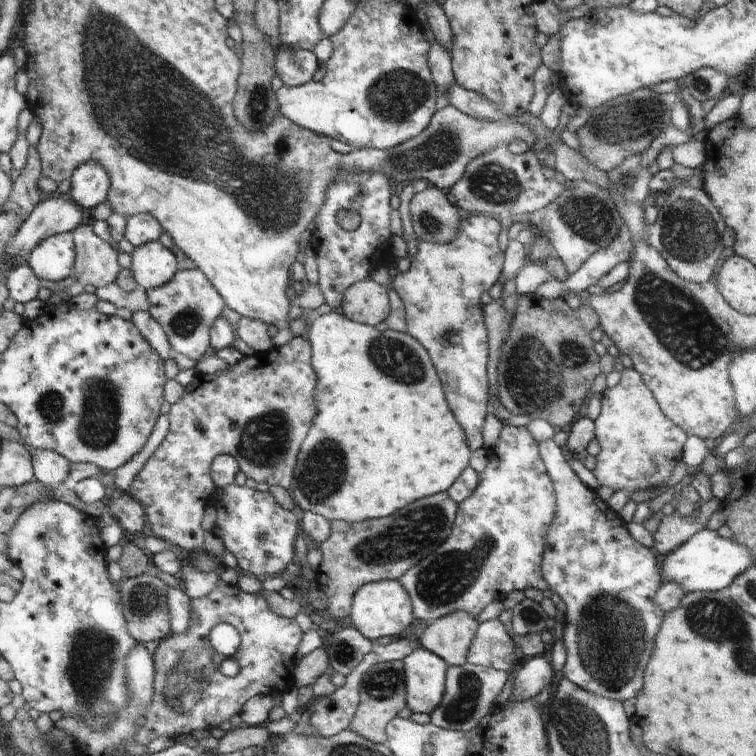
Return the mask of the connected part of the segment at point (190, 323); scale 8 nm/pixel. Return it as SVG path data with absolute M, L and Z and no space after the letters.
M180 269L169 284L150 289L147 294L150 300L149 312L166 330L175 353L200 363L214 350L211 333L227 303L213 281L201 269Z

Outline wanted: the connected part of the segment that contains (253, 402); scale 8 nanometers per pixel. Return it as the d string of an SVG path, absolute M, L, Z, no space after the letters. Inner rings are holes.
M305 335L300 337L294 337L285 346L273 347L269 352L254 353L252 356L243 356L242 360L238 360L234 366L229 366L226 371L216 372L215 374L203 374L197 372L195 380L186 386L186 395L178 403L174 403L171 406L171 411L168 414L171 423L170 435L166 438L166 441L162 444L161 448L158 448L156 454L152 456L152 459L146 464L146 467L138 474L136 481L132 484L129 493L134 499L137 499L142 505L145 506L145 510L149 519L149 533L160 537L170 544L177 545L182 549L189 551L192 555L196 552L204 550L204 512L211 503L216 502L216 498L219 492L215 479L213 476L213 465L221 455L231 455L238 458L239 470L244 472L246 477L249 478L251 484L257 484L260 482L267 483L268 485L280 485L282 488L290 489L292 483L294 464L308 433L308 430L312 427L314 418L317 414L314 400L312 399L312 392L314 391L317 382L316 374L314 373L311 364L311 345L306 340Z

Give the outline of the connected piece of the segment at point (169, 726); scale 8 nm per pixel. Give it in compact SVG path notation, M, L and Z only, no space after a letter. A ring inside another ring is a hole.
M220 578L218 586L206 597L194 599L194 617L192 627L186 635L173 634L170 639L159 644L155 652L155 665L157 668L157 682L155 696L151 707L144 717L144 726L134 738L140 745L147 746L161 736L170 736L175 739L178 734L191 733L194 730L206 728L213 733L218 724L224 720L234 718L241 713L244 704L257 695L281 697L294 688L294 658L298 652L300 640L303 638L300 626L294 619L284 620L278 614L268 610L267 603L260 592L246 594L239 590L237 585L230 585ZM229 623L238 628L241 644L235 658L238 660L240 672L235 678L230 678L222 672L222 664L228 656L218 654L210 644L210 632L216 624Z

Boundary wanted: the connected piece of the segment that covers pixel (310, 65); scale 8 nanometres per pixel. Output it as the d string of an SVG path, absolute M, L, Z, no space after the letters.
M277 44L275 71L285 85L300 87L319 76L319 61L312 51Z

